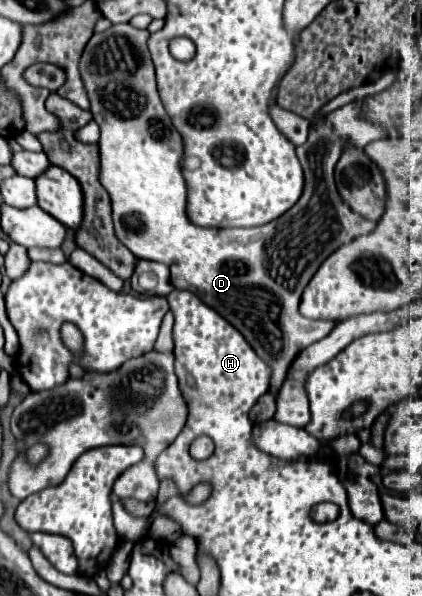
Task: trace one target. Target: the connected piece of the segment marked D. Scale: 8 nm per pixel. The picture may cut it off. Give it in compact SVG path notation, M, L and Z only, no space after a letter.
M120 24L108 32L94 34L86 44L86 50L80 60L80 74L90 98L90 112L100 126L100 182L112 198L112 216L116 236L124 246L138 258L156 260L170 268L172 284L180 290L190 290L206 306L212 306L220 316L224 316L240 334L254 344L254 352L272 366L270 386L280 386L286 378L286 370L292 360L312 342L328 336L334 328L334 322L328 320L308 320L298 312L300 294L306 282L316 274L320 264L342 244L350 242L356 236L368 234L372 222L360 218L352 212L346 202L340 198L334 182L334 166L340 158L340 150L346 144L356 144L364 148L364 142L398 136L400 132L392 126L380 126L368 120L362 114L362 102L350 102L334 112L322 124L312 126L310 138L302 144L296 154L304 168L304 192L302 198L276 222L266 224L266 248L264 248L264 228L202 228L190 222L186 214L188 204L188 186L182 176L182 154L184 140L174 128L164 104L158 96L154 62L148 50L148 30L132 28L130 24Z

